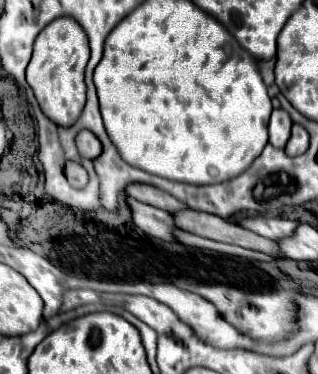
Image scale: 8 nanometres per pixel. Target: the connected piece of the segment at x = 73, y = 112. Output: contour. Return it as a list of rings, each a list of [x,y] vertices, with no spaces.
[[[73,17],[53,19],[35,39],[33,57],[27,67],[27,81],[35,91],[35,97],[43,113],[57,125],[71,125],[77,121],[85,105],[85,65],[89,61],[89,39],[83,27]]]

